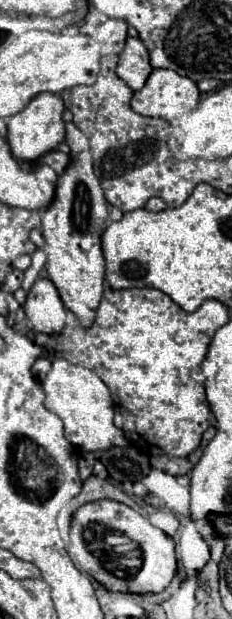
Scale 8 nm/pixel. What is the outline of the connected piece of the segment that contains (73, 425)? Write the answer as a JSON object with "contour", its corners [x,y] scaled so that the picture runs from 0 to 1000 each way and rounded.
{"contour":[[[237,580],[185,614],[194,658],[237,664],[280,683],[280,706],[349,729],[453,729],[487,719],[547,719],[547,706],[487,687],[496,658],[461,622],[375,593]]]}

